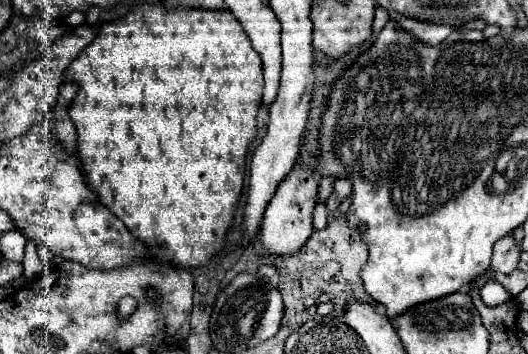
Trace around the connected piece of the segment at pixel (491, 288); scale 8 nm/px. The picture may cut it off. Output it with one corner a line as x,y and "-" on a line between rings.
488,281
482,289
480,289
480,297
488,307
498,307
502,303
512,301
512,293
508,293
498,281

